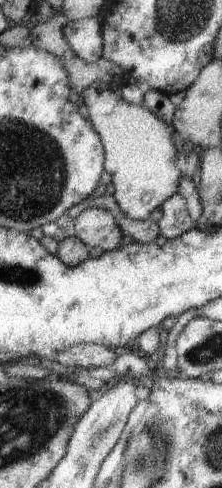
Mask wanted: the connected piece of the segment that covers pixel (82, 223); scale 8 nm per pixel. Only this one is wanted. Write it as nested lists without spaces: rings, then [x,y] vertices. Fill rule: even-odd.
[[[87,208],[75,219],[77,237],[89,247],[113,251],[127,241],[113,213],[99,208]]]

